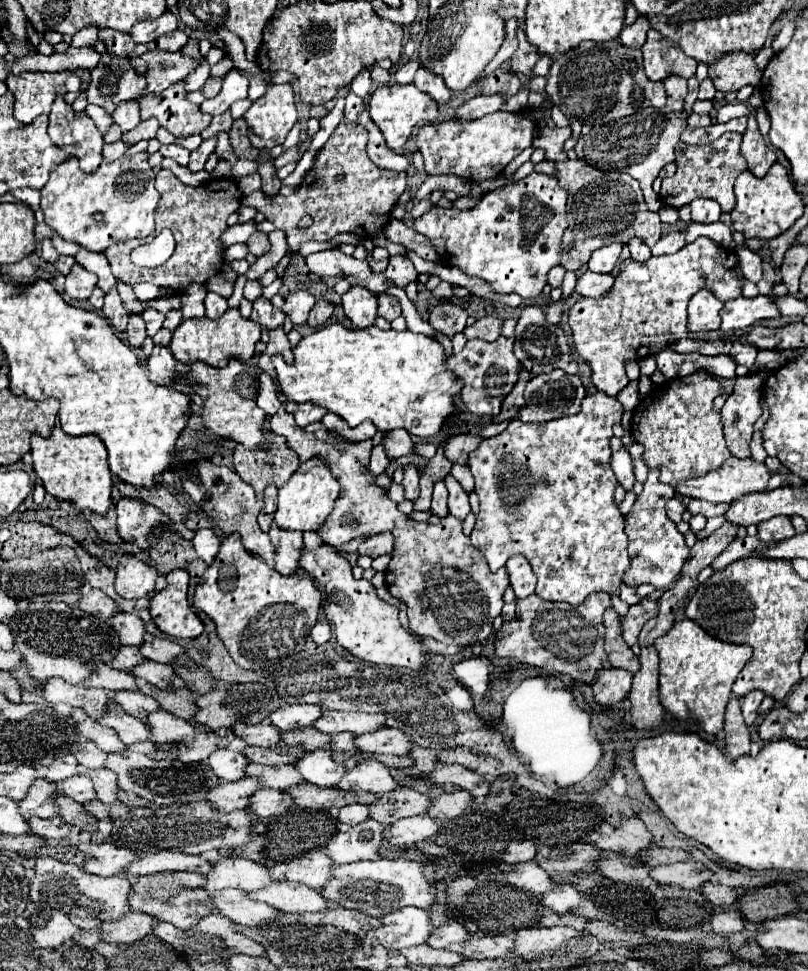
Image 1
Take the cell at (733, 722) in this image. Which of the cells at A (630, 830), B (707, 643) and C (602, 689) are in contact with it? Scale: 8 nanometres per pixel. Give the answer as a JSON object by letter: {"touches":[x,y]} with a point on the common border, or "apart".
{"A":"apart","B":{"touches":[725,713]},"C":"apart"}

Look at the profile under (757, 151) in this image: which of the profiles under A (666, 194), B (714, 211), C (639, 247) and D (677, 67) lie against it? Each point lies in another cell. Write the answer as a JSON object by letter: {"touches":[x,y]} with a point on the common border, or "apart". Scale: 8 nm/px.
{"A":{"touches":[741,153]},"B":"apart","C":"apart","D":"apart"}

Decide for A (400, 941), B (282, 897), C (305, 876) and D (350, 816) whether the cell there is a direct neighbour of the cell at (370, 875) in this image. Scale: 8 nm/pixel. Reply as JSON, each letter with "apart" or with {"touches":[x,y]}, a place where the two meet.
{"A":{"touches":[405,907]},"B":{"touches":[324,897]},"C":{"touches":[329,878]},"D":"apart"}

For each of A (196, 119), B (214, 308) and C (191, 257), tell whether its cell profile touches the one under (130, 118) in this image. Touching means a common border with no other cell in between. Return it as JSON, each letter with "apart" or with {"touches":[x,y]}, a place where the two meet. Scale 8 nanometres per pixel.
{"A":{"touches":[139,109]},"B":"apart","C":"apart"}

